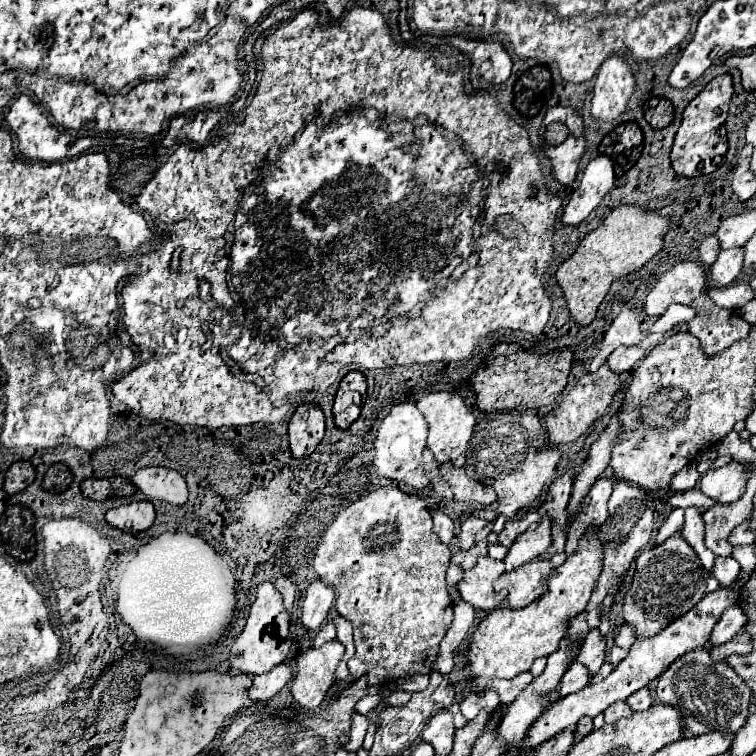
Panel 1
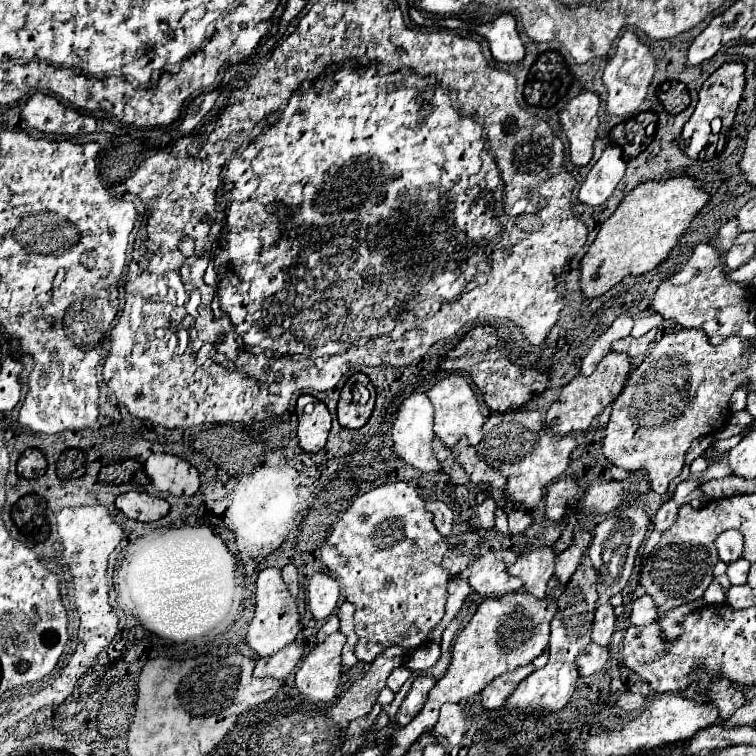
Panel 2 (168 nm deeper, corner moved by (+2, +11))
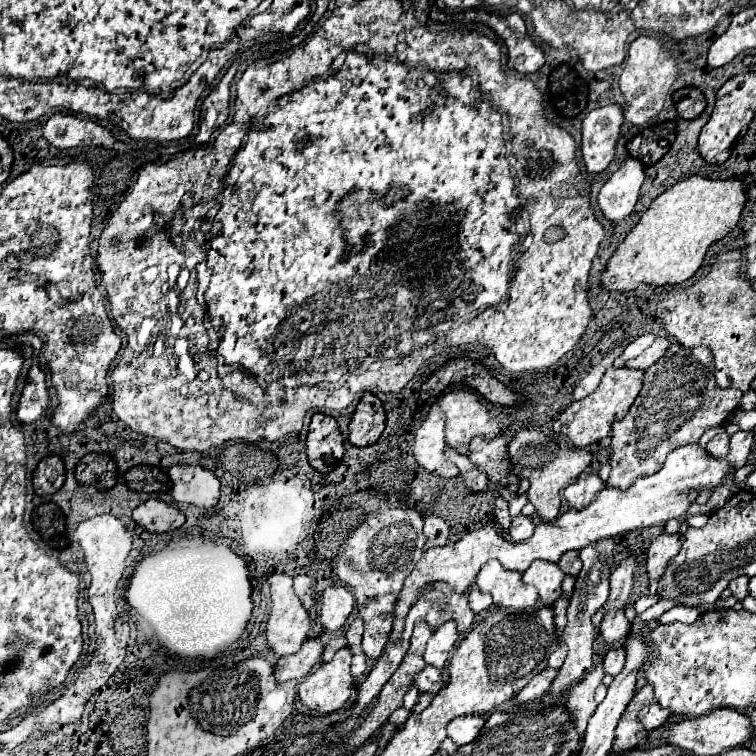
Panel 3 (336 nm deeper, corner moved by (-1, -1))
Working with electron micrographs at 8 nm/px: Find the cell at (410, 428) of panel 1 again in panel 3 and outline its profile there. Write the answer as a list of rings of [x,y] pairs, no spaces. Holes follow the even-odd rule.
[[[433,404],[425,416],[425,420],[413,432],[411,454],[415,462],[429,474],[437,474],[441,478],[457,476],[457,468],[449,464],[443,456],[445,450],[445,416],[437,404]]]

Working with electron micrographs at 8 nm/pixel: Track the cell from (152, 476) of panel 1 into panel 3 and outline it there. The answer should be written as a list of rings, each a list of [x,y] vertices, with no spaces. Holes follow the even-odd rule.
[[[171,466],[167,476],[173,484],[171,498],[175,502],[211,508],[219,500],[219,480],[213,472],[201,466]]]

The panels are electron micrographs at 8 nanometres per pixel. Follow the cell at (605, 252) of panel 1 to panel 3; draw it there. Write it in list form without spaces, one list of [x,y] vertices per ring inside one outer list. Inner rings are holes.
[[[689,176],[677,182],[651,202],[637,226],[611,254],[601,274],[601,286],[607,292],[631,292],[639,284],[665,286],[691,278],[703,264],[711,242],[723,238],[737,224],[745,202],[745,188],[739,180]]]

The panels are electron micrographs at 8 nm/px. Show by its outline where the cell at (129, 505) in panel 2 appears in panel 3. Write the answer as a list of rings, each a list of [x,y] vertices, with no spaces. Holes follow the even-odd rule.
[[[147,500],[133,510],[133,520],[147,532],[161,534],[179,528],[185,522],[185,516],[161,500]]]

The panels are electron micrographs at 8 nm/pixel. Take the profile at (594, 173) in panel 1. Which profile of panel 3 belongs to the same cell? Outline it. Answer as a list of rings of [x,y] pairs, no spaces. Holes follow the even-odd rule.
[[[627,158],[619,170],[613,172],[597,196],[597,206],[607,220],[623,220],[633,212],[643,178],[645,166],[637,158]]]

